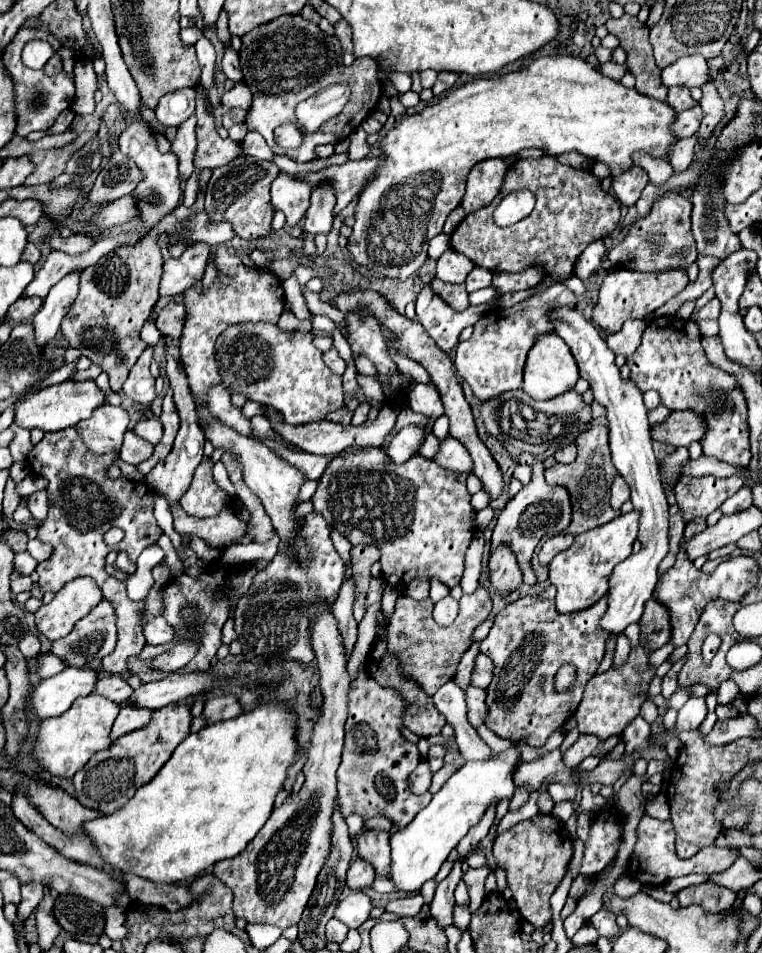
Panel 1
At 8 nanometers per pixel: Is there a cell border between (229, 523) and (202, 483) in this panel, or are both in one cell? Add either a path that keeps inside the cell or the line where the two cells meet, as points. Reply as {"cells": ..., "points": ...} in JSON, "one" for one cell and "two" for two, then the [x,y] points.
{"cells":"two","points":[[179,502],[180,507],[188,515],[198,519],[215,517],[220,514],[220,511],[223,510],[227,502],[232,503]]}

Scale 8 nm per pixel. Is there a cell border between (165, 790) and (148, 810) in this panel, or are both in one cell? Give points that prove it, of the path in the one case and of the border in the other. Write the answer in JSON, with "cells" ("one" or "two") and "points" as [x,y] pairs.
{"cells":"one","points":[[157,800]]}

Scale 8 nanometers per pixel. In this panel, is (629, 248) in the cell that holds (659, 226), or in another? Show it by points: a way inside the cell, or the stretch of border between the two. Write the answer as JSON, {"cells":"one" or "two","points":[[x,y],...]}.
{"cells":"one","points":[[645,236]]}

